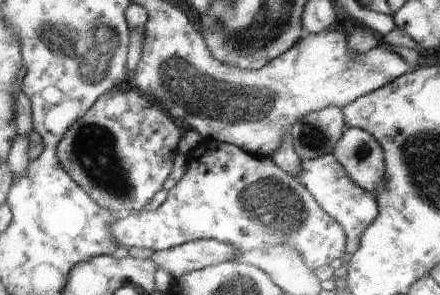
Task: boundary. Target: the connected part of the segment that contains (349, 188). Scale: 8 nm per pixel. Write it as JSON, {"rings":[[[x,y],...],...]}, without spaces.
{"rings":[[[332,154],[313,160],[301,160],[301,166],[300,183],[308,188],[318,205],[342,226],[346,236],[345,251],[352,255],[359,248],[360,238],[366,228],[378,217],[376,194],[356,185]]]}

